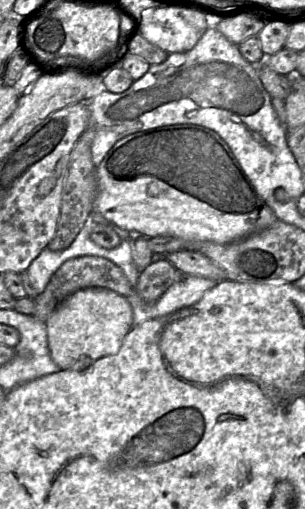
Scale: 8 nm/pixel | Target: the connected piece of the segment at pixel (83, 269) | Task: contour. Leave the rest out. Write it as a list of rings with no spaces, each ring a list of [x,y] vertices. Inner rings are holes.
[[[80,256],[65,261],[51,276],[46,288],[34,298],[33,316],[46,323],[59,305],[74,292],[91,287],[110,289],[124,297],[131,296],[135,290],[123,270],[112,261],[98,256]]]

